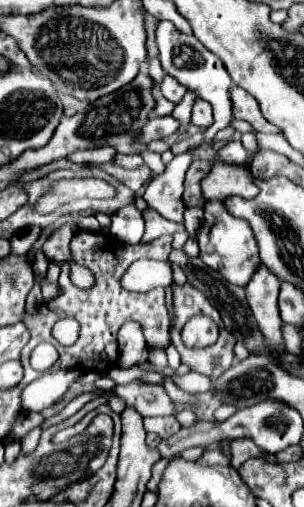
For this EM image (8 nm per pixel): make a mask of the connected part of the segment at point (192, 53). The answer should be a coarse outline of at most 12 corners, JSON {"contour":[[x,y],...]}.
{"contour":[[159,21],[167,75],[213,105],[203,141],[227,127],[231,77],[195,35]]}

